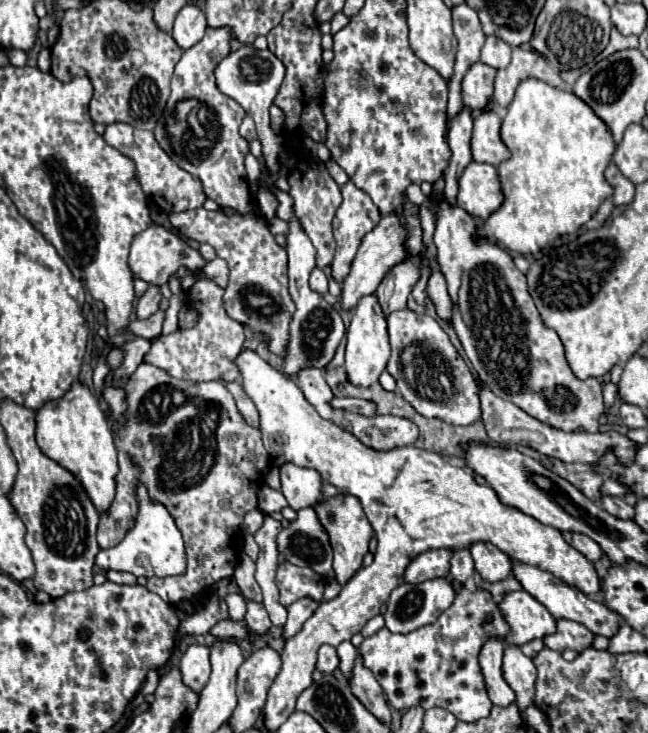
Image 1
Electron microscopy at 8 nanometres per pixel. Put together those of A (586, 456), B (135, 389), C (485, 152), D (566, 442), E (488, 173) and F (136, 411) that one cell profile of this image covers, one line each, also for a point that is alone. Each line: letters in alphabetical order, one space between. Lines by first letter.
A D
B F
C
E

